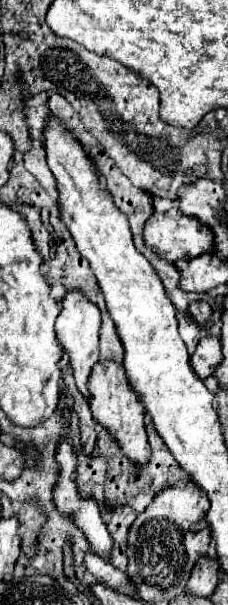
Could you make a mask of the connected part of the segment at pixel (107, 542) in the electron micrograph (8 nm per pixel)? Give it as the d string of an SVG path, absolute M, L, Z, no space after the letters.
M64 442L58 444L58 456L56 456L56 462L58 462L58 480L54 484L54 490L52 490L52 500L58 508L58 512L66 518L72 520L72 524L76 528L80 528L88 540L88 544L92 546L92 550L100 556L106 556L106 558L112 558L112 546L114 546L114 540L108 532L108 526L106 522L102 520L102 514L100 514L100 506L94 498L84 498L78 490L78 484L76 484L76 454L72 450L72 444L70 442Z

